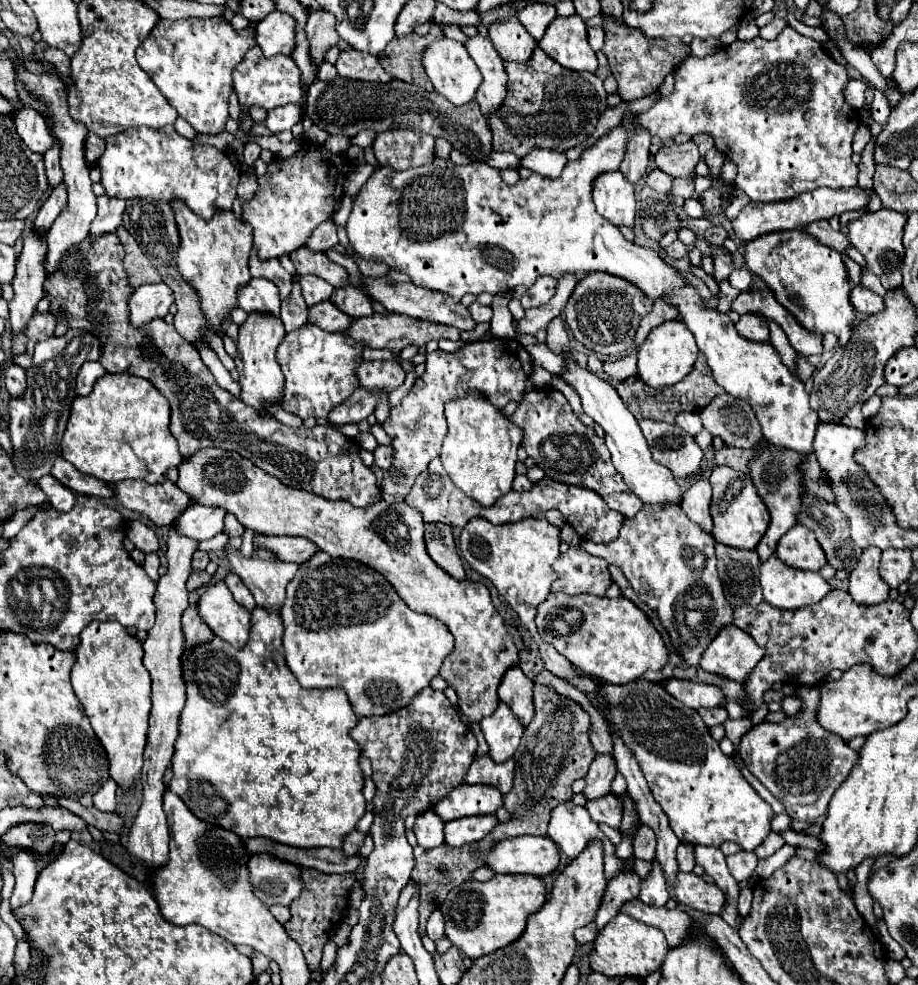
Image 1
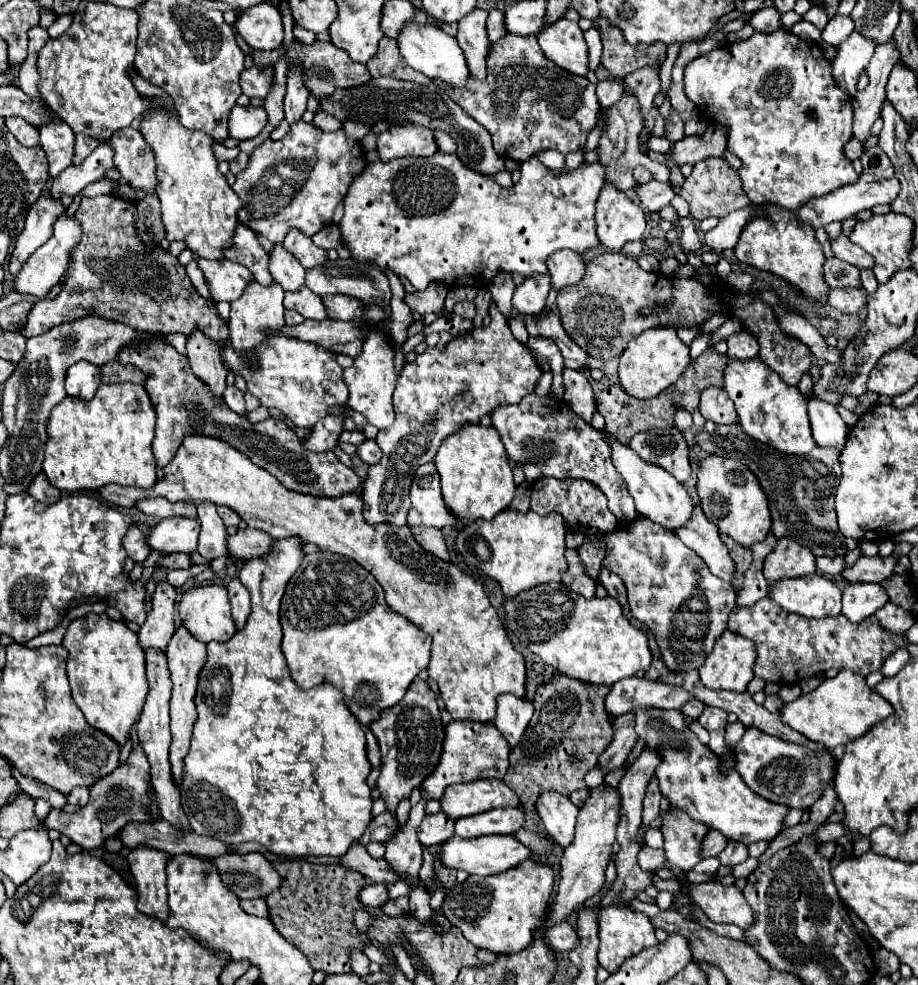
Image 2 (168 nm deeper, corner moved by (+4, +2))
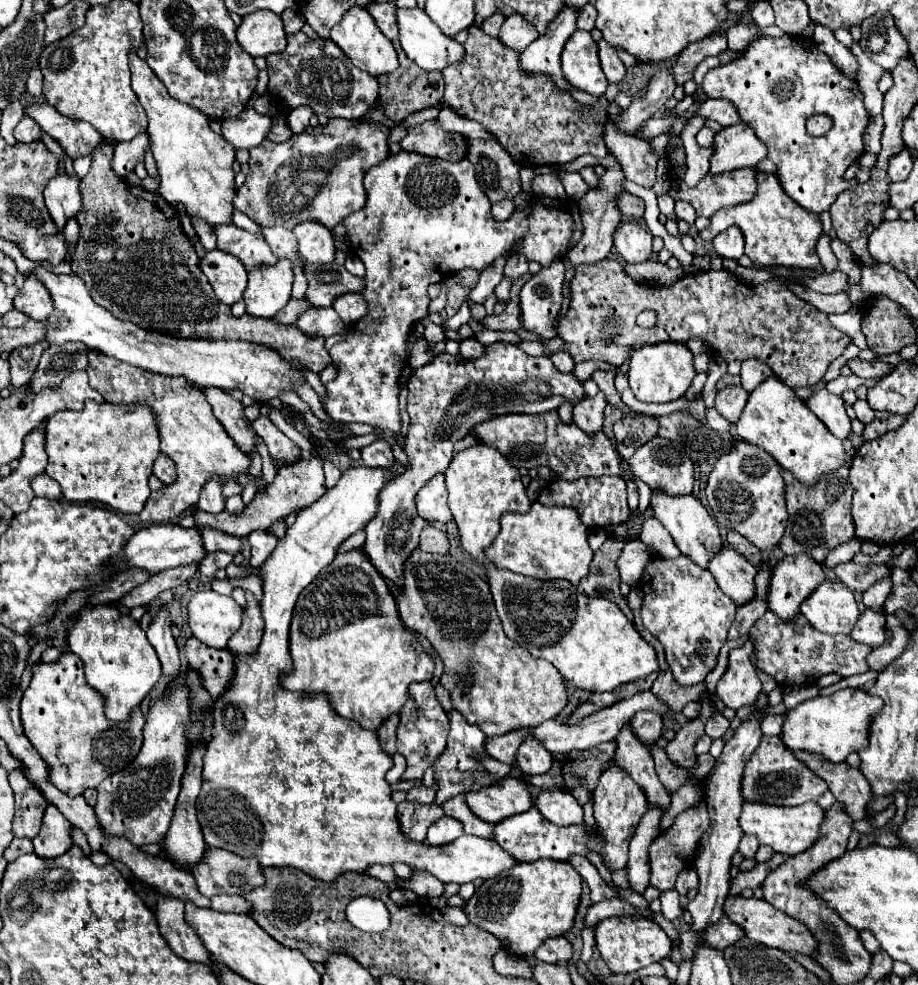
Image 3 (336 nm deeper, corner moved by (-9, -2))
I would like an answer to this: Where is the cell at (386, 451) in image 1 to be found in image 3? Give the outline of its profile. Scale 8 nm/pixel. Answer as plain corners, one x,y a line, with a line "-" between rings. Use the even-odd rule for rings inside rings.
375,439
371,445
361,449
361,461
369,467
391,467
395,463
391,445
385,439

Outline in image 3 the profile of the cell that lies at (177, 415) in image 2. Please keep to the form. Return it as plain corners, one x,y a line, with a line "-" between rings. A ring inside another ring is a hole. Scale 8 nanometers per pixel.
159,455
155,465
153,465
153,475
163,483
163,485
171,485
175,481
175,467
173,461
169,457

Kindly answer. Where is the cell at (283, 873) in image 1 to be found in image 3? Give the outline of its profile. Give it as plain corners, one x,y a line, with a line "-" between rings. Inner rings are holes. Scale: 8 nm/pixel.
207,847
203,859
197,863
197,867
193,867
193,877
195,877
197,889
205,897
213,897
213,895
221,895
221,893
243,895
263,883
263,871
255,859
243,859
243,857
237,857
229,851
221,851
215,847

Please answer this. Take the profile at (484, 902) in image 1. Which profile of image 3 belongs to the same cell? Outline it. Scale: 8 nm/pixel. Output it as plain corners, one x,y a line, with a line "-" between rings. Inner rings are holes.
537,859
533,863
517,863
507,873
483,881
477,893
467,901
465,911
469,921
477,927
497,939
509,939
517,953
535,953
545,939
565,935
573,927
583,893
581,883
581,875
567,861

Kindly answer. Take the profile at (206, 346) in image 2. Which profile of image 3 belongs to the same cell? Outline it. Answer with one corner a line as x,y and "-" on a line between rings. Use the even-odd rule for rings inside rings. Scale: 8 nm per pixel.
215,387
203,389
203,391
205,391
205,395
213,407
213,415
219,419
219,423
223,425
227,435
235,441
235,445
243,453
247,453
251,457
253,449
255,449
257,433
253,431
251,423
245,419
241,401
225,395
221,389
215,389

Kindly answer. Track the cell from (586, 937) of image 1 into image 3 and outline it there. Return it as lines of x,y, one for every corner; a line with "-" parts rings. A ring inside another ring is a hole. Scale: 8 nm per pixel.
551,937
549,941
545,941
537,951
535,955
541,959
541,961
547,961
547,963
557,963
557,961
569,961
571,959
571,943
565,939
565,937

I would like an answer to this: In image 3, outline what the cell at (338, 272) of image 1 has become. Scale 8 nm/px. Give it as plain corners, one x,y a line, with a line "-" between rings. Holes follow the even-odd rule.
303,221
293,229
293,233
299,243
299,253
307,263
333,263
335,245
327,227
317,221

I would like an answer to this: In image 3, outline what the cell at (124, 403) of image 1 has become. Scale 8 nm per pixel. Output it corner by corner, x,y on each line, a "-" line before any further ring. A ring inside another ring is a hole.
87,401
81,411
59,411
45,421
45,453
49,463
45,473
61,485
61,493
71,503
99,501
117,513
141,513
151,489
147,479
159,455
157,421
149,407
111,405

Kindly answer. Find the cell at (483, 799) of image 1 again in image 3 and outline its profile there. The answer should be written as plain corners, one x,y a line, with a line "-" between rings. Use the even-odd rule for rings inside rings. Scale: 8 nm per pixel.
505,777
489,787
467,793
469,809
489,823
499,823
509,815
525,813
533,807
529,787
519,777

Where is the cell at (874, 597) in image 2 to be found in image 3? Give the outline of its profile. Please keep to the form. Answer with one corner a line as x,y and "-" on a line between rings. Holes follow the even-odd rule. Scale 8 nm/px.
865,609
861,619
851,631
851,639
865,643
869,647
881,647
885,643
885,613
877,613
873,609

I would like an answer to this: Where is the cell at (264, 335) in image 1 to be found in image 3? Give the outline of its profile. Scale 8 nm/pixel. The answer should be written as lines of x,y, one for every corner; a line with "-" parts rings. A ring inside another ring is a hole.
279,259
273,265
257,265
249,271
249,283
243,293
249,315
271,319
291,299
293,271
289,259

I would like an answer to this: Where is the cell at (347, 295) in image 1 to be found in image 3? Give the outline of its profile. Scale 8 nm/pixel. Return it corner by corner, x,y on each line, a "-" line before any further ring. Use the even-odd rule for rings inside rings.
345,293
333,301
333,309
343,319
345,325
353,325
353,323
357,323
357,319
361,319
365,315
367,303
361,293

